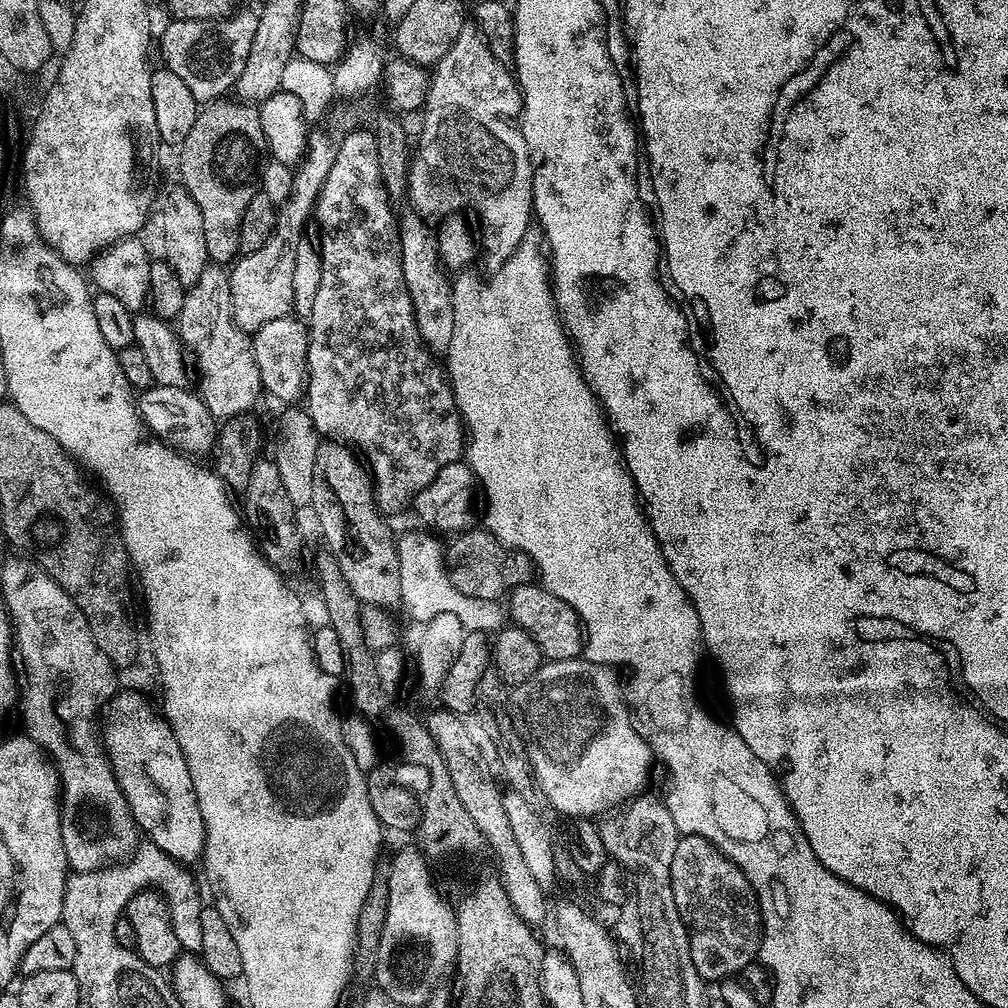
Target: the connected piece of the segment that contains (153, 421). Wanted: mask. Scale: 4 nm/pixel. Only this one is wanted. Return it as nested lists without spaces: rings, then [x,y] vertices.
[[[156,384],[144,393],[139,393],[138,407],[140,417],[144,425],[151,430],[153,436],[157,436],[163,444],[189,458],[204,458],[213,451],[218,435],[218,421],[210,414],[204,399],[195,391],[188,388],[175,388],[174,386],[162,386]]]

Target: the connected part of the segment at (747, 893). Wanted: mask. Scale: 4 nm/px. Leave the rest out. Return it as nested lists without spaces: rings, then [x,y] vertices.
[[[681,835],[674,850],[674,862],[670,862],[670,878],[674,890],[674,906],[678,906],[678,914],[688,931],[694,970],[698,970],[698,974],[706,982],[719,982],[740,974],[759,953],[762,935],[760,903],[756,900],[756,891],[752,889],[752,883],[748,881],[746,874],[706,838]]]

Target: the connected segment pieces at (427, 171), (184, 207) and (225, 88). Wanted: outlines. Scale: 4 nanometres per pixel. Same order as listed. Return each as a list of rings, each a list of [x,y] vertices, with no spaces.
[[[465,23],[464,29],[458,34],[458,38],[454,38],[454,42],[450,46],[450,50],[446,50],[446,54],[431,69],[430,79],[428,82],[428,97],[424,99],[424,107],[422,109],[422,117],[424,121],[420,124],[420,141],[414,144],[414,151],[410,156],[408,165],[408,182],[407,182],[407,199],[412,199],[411,207],[419,212],[425,218],[440,218],[445,213],[453,210],[469,210],[473,208],[476,216],[480,219],[479,231],[482,234],[482,248],[488,251],[488,256],[495,262],[503,262],[516,252],[517,245],[520,244],[525,233],[530,230],[528,223],[533,223],[534,213],[532,211],[532,154],[526,146],[526,138],[520,132],[519,118],[522,101],[520,99],[520,86],[516,83],[515,75],[510,71],[509,65],[505,61],[500,60],[490,50],[490,46],[486,42],[486,38],[480,33],[475,23]]]
[[[173,182],[159,189],[148,214],[148,221],[142,229],[144,245],[148,247],[149,257],[162,260],[170,265],[184,285],[195,284],[204,268],[209,267],[206,236],[202,234],[202,210],[198,210],[198,202],[190,198],[183,184]]]
[[[242,12],[226,20],[173,19],[172,24],[165,26],[161,36],[159,33],[158,44],[160,40],[160,52],[164,55],[163,67],[174,70],[174,74],[186,82],[197,102],[215,102],[235,89],[236,79],[246,66],[256,33],[257,17]]]

